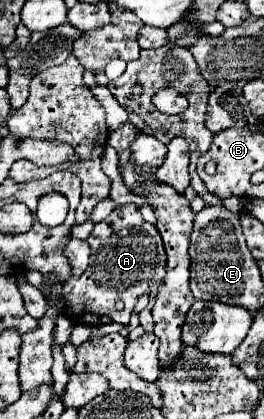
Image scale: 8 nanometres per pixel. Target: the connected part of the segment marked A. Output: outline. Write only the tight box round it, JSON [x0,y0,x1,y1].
[64,205,166,325]

